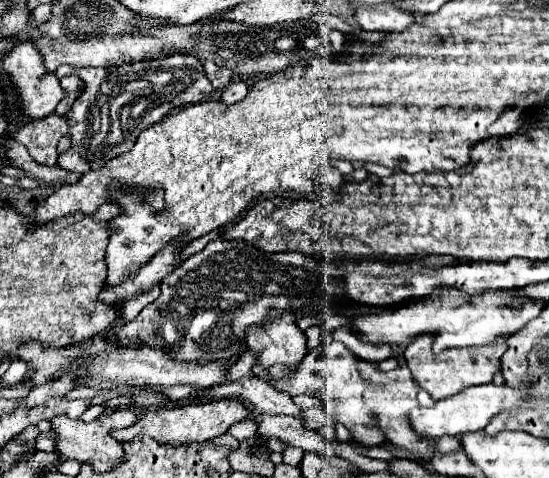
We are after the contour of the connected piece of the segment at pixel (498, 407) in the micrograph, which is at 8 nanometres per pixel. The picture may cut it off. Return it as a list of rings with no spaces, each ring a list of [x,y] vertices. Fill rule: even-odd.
[[[483,384],[483,386],[471,386],[459,394],[455,394],[455,398],[443,398],[443,402],[437,402],[433,408],[413,408],[409,412],[409,422],[411,426],[417,430],[417,434],[425,436],[425,438],[439,438],[439,436],[461,436],[467,432],[477,432],[483,430],[489,420],[507,410],[509,404],[513,406],[521,406],[527,400],[527,396],[515,388],[509,388],[507,384],[503,386],[495,386],[491,384]]]

